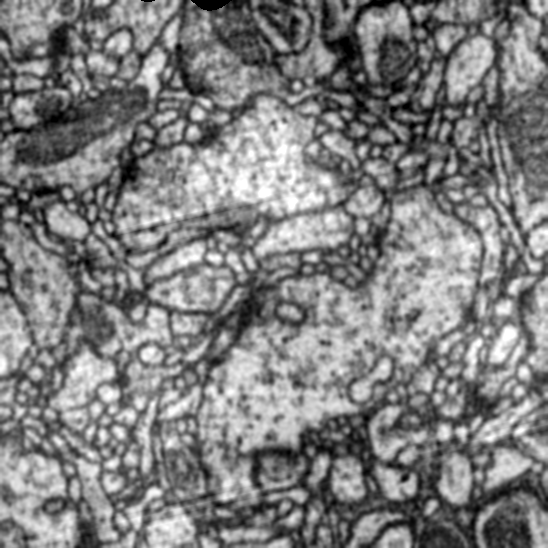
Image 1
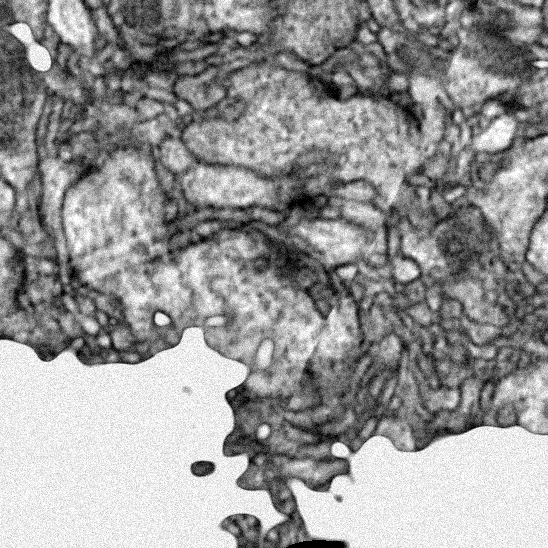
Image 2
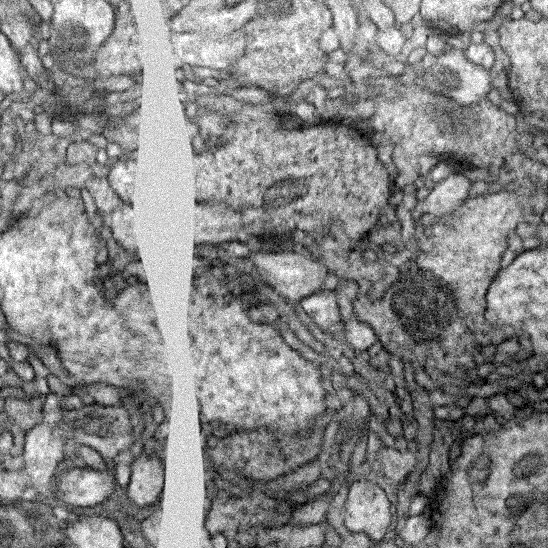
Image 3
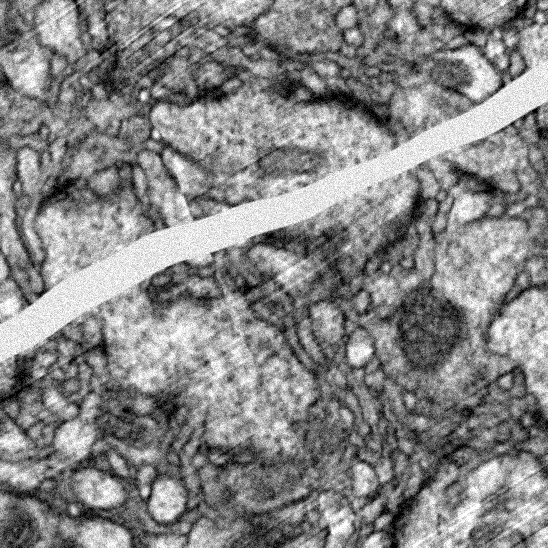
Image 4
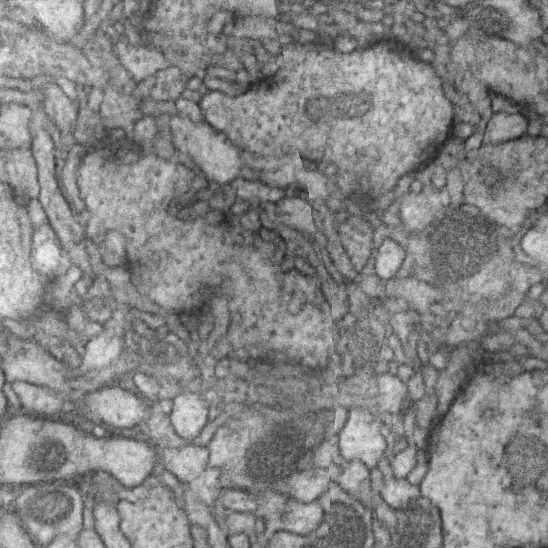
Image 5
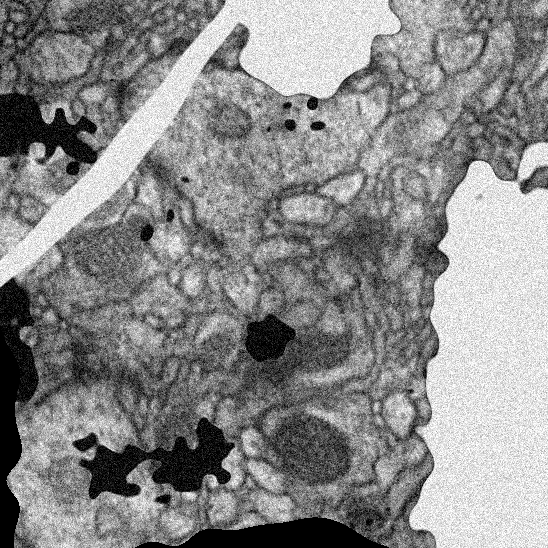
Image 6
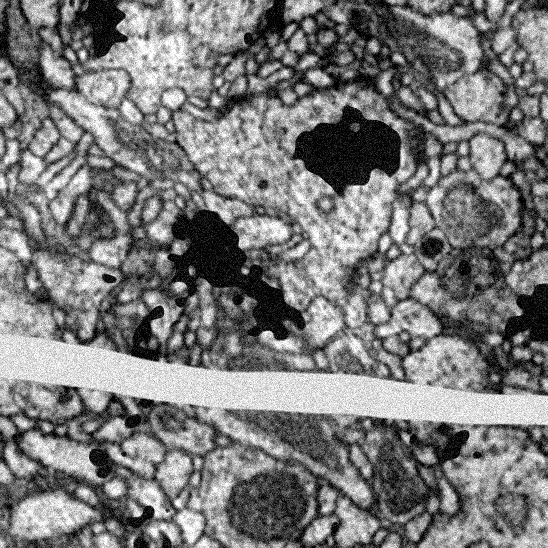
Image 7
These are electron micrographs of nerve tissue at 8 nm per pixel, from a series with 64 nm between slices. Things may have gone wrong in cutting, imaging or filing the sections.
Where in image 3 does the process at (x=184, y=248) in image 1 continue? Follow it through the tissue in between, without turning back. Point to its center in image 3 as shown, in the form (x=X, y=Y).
(x=354, y=266)

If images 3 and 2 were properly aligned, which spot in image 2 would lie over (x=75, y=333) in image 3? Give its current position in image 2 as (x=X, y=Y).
(x=141, y=289)

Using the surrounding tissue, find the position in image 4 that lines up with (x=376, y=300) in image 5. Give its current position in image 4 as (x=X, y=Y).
(x=347, y=388)

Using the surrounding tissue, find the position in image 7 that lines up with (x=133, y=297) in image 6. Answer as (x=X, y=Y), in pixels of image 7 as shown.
(x=435, y=321)

